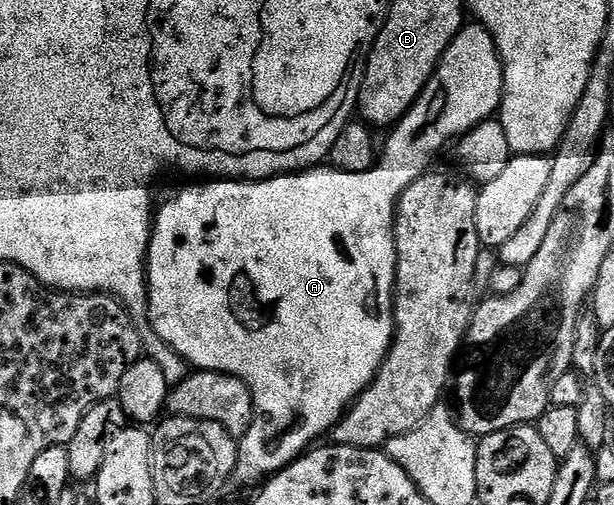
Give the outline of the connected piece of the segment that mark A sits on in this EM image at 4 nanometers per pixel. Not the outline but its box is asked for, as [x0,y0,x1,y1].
[147,25,503,485]

